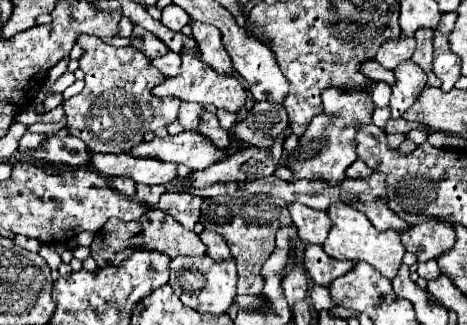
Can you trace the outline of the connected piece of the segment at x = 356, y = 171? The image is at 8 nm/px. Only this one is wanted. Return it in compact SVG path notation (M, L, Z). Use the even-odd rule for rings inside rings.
M357 160L357 162L353 162L349 168L347 168L347 178L367 178L371 174L371 168L365 164L365 162L361 162L361 160Z

